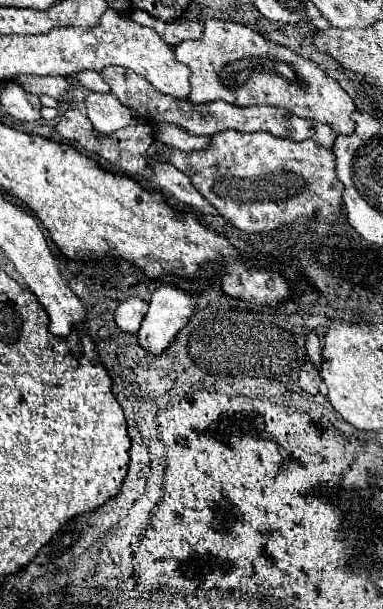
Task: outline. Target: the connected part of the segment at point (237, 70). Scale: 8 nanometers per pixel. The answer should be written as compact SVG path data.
M206 20L204 22L204 32L198 40L186 40L180 42L174 48L176 58L190 68L190 100L196 104L204 102L214 102L214 100L226 100L236 106L252 106L252 104L262 104L262 106L282 106L290 110L292 114L298 114L300 118L314 118L318 122L330 124L334 132L338 134L352 134L354 132L354 120L350 118L354 112L354 102L352 98L340 88L340 84L330 78L324 70L320 70L314 62L300 58L292 50L270 42L262 34L254 32L252 28L246 28L236 22L224 22L224 20Z

